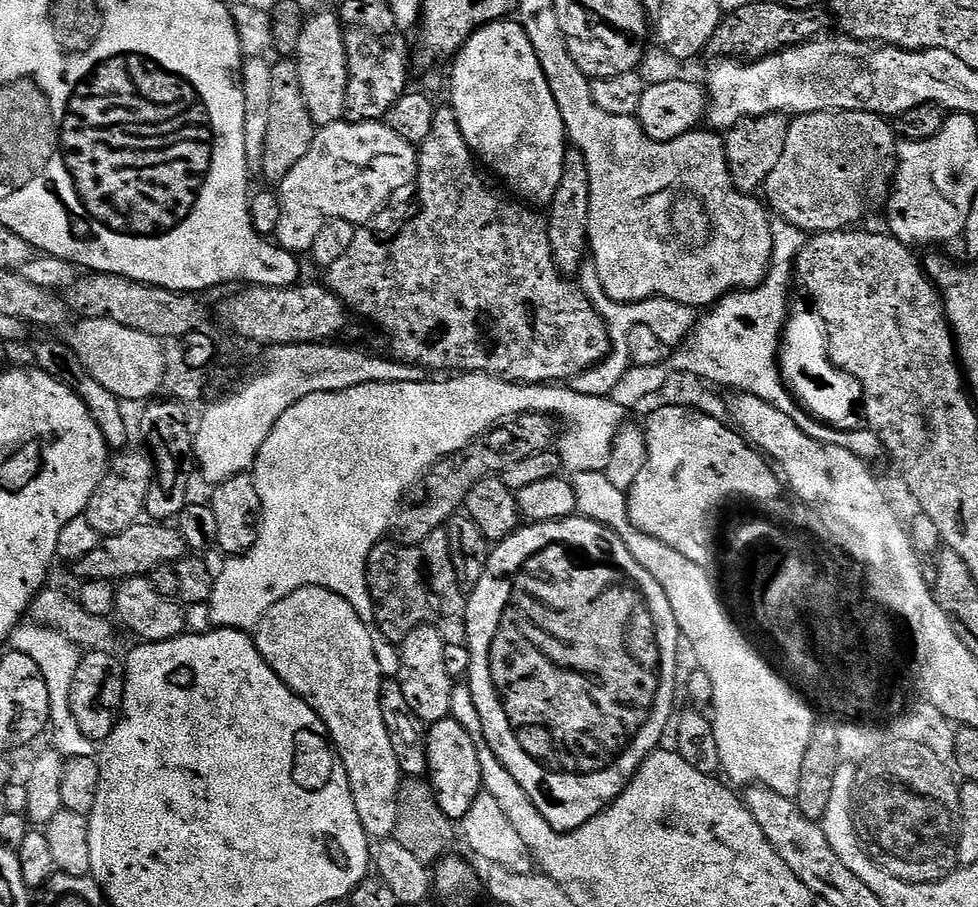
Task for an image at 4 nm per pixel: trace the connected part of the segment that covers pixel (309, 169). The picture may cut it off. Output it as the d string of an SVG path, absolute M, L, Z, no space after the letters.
M342 119L320 128L310 142L310 150L306 150L306 158L278 186L282 218L275 243L287 252L308 254L327 221L344 219L362 226L374 219L395 192L413 187L417 155L417 145L399 137L384 122L349 124Z

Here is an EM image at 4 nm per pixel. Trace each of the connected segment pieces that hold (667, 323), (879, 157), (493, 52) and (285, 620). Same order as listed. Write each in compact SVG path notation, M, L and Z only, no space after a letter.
M586 262L578 273L578 284L585 296L588 297L593 308L604 317L609 330L608 337L611 339L608 357L600 361L593 368L571 379L570 387L576 393L586 397L611 397L614 390L623 380L628 368L632 363L628 352L628 336L630 329L636 326L648 326L654 330L664 346L676 344L683 345L684 341L692 334L692 329L698 323L698 312L695 308L688 308L685 304L679 304L673 300L663 300L661 296L653 296L651 300L640 300L636 304L620 304L617 300L611 300L602 286L602 282L596 273L596 265Z
M815 112L795 117L788 125L782 158L770 170L770 178L762 189L763 195L768 195L767 207L806 234L843 232L859 225L856 223L875 208L883 209L894 187L898 163L898 136L893 125L891 128L888 124L891 123L885 117L873 112Z
M505 18L478 29L456 53L451 64L450 107L462 130L462 138L466 138L479 163L485 169L493 168L513 188L511 191L521 201L532 206L551 204L554 190L558 190L558 181L562 179L566 133L562 114L558 114L558 104L554 102L554 94L550 94L546 74L542 74L542 66L538 62L538 56L534 54L534 46L530 46L530 38L526 38L520 23L515 19Z
M318 586L294 590L294 594L274 602L274 606L270 606L261 616L264 617L261 618L256 632L254 631L254 639L262 658L266 658L266 662L272 667L274 674L278 674L278 678L282 678L282 682L286 682L286 686L290 686L290 690L299 694L320 715L322 722L327 726L328 732L332 735L332 740L340 752L340 757L344 759L346 774L350 778L350 790L354 794L354 806L358 806L358 818L362 818L362 826L368 837L376 842L389 839L395 833L398 822L398 794L402 783L402 773L400 760L396 757L394 747L391 746L390 734L387 732L386 722L383 721L382 706L380 705L382 675L380 676L380 660L376 657L376 644L372 641L373 629L371 627L368 629L364 625L364 620L360 617L363 615L354 606L350 606L350 602L346 602L346 598Z

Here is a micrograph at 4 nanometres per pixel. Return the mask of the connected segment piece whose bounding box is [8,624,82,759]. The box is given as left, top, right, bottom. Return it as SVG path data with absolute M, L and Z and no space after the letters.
M22 624L12 632L9 647L18 653L22 653L25 659L37 663L42 676L46 678L47 693L50 694L51 714L49 716L49 731L52 732L52 748L68 759L74 754L72 748L72 736L74 737L74 725L72 722L72 707L70 706L70 690L74 686L74 674L78 674L78 666L82 655L77 645L69 642L60 632L44 625Z

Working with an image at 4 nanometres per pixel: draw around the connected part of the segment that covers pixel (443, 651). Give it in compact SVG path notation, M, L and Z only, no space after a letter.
M418 626L410 630L410 634L399 645L400 648L400 673L398 679L406 702L417 718L425 725L432 725L439 720L445 720L452 715L452 693L454 683L448 673L449 645L444 636L434 626Z

